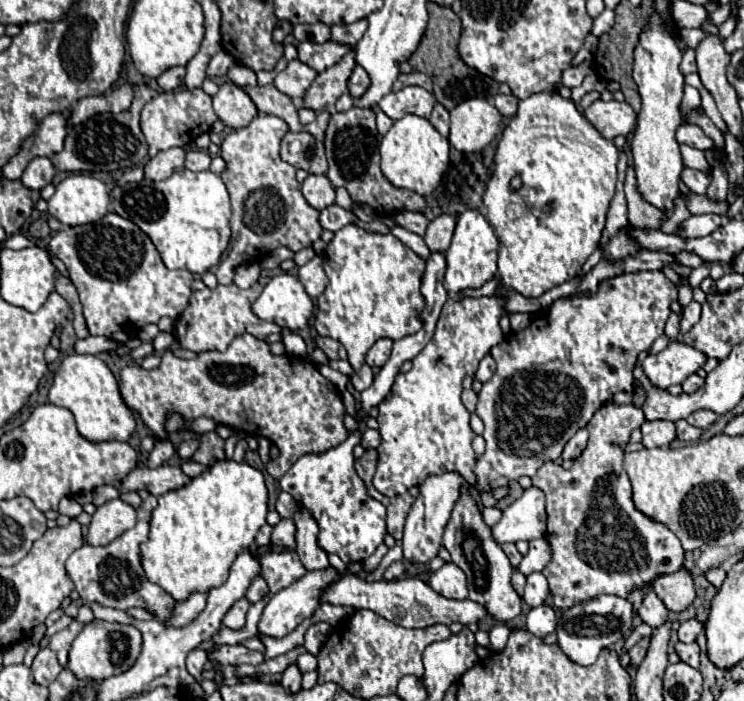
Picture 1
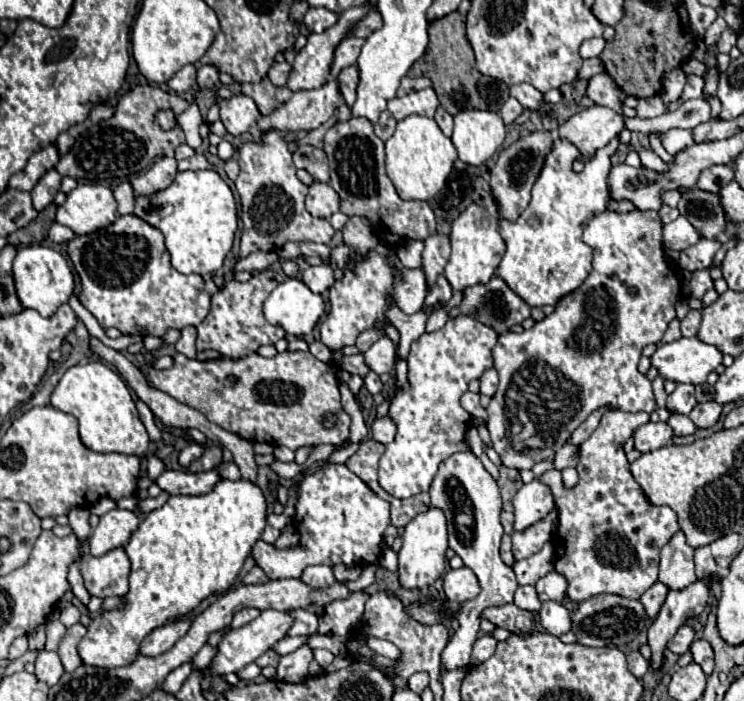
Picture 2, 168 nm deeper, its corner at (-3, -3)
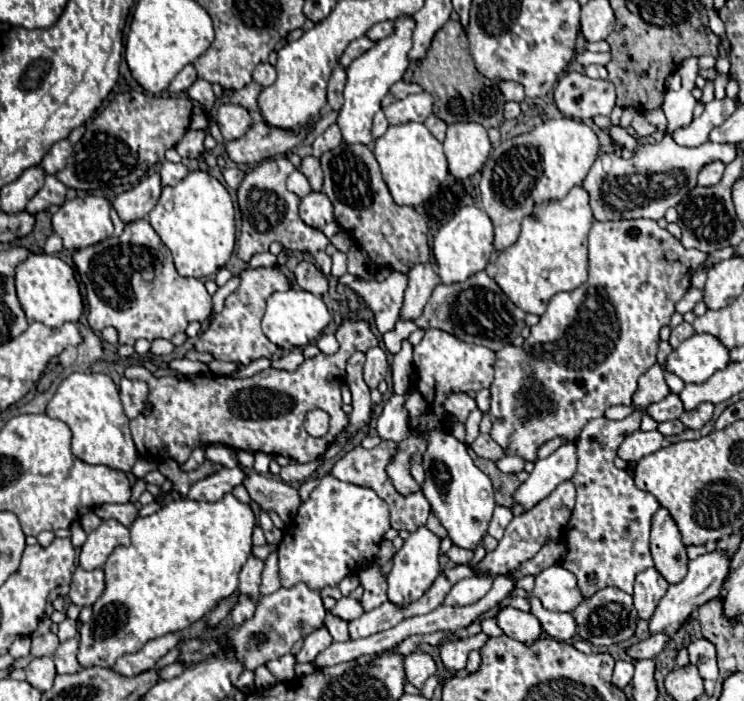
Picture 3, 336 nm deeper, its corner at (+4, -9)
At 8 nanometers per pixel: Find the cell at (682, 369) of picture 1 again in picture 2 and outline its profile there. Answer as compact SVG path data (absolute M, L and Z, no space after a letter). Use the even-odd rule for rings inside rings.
M680 338L660 346L650 360L664 380L702 384L722 364L722 354L698 338Z

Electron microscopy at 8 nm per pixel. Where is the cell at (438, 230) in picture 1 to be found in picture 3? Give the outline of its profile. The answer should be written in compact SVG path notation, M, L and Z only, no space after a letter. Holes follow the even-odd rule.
M431 262L417 264L411 268L407 276L409 284L405 290L405 300L399 312L401 320L415 320L423 314L423 306L427 304L433 288L439 284L439 276L435 272L435 266Z

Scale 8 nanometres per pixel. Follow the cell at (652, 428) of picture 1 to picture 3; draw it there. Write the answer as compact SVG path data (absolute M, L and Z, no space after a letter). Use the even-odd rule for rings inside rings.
M637 430L623 440L623 444L617 450L617 456L625 462L639 462L643 456L653 454L659 448L663 448L663 434L661 432Z

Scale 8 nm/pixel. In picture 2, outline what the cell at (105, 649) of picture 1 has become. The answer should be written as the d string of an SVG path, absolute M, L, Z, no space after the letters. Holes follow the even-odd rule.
M220 480L210 492L202 496L170 496L168 502L150 512L124 546L130 558L130 592L126 594L128 606L124 610L100 612L88 626L88 634L78 644L78 654L86 666L118 668L132 664L140 654L142 640L158 626L186 616L204 598L214 592L226 590L236 580L252 546L262 536L266 526L266 500L262 490L250 480Z

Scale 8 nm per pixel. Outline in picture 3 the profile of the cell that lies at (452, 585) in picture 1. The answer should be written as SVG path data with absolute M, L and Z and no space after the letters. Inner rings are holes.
M487 576L459 580L451 588L451 592L447 594L445 604L449 604L449 606L469 606L469 604L475 604L477 600L481 600L489 592L491 584L493 584L493 580L487 578Z

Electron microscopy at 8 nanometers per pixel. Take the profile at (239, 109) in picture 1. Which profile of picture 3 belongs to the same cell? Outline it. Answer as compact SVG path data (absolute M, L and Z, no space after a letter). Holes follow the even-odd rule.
M221 104L217 110L217 122L225 140L241 138L253 124L249 112L237 104Z

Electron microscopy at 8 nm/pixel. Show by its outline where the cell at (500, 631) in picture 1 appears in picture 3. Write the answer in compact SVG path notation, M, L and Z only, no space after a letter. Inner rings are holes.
M497 616L481 620L481 628L483 628L483 632L485 632L487 636L501 636L501 634L503 634L503 630L497 626Z

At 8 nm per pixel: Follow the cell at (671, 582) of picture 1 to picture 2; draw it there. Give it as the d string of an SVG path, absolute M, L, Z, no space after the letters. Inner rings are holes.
M678 532L660 552L660 578L670 590L684 590L696 582L694 548L686 544L684 534Z

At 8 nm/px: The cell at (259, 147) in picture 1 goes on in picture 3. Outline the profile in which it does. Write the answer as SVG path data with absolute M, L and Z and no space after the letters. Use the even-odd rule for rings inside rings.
M269 158L261 162L253 172L245 176L237 190L237 202L243 212L243 228L241 236L237 240L237 256L245 262L251 260L253 254L269 250L271 242L281 242L287 250L299 250L315 254L319 250L325 250L329 240L321 230L315 230L307 226L299 218L299 202L301 198L285 188L287 176L295 170L295 166L287 158Z

